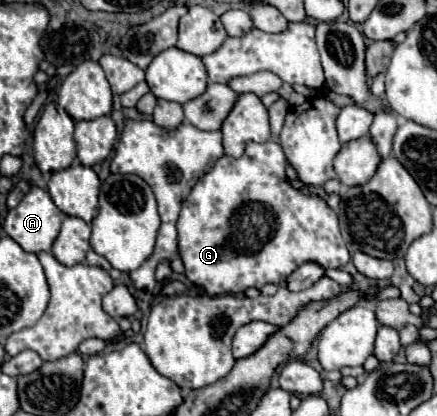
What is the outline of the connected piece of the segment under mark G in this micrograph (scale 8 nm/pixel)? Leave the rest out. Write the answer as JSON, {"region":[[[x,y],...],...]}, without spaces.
{"region":[[[273,139],[267,143],[247,143],[239,159],[223,155],[213,169],[203,175],[183,201],[177,221],[179,255],[185,265],[185,277],[201,287],[209,297],[243,293],[249,287],[283,283],[301,263],[321,263],[321,267],[339,269],[349,261],[345,241],[339,233],[335,211],[321,197],[307,197],[291,187],[285,175],[285,155]]]}

